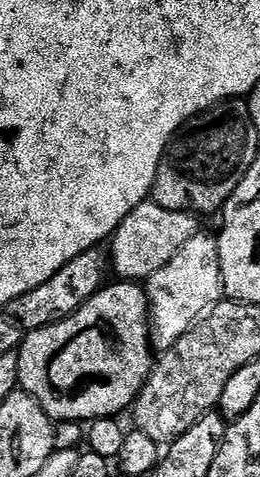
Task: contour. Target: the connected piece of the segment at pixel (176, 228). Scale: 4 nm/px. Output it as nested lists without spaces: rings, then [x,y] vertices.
[[[147,201],[141,203],[124,221],[118,226],[117,231],[112,236],[112,244],[108,249],[109,258],[112,260],[112,271],[119,280],[122,281],[146,281],[150,276],[155,275],[176,253],[192,241],[194,235],[199,234],[199,216],[186,209],[173,211],[170,207],[161,207],[158,203]]]

